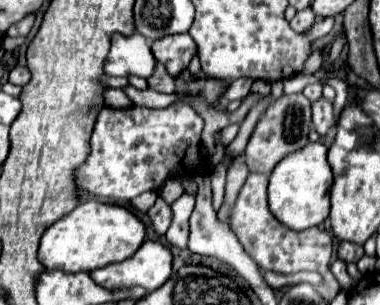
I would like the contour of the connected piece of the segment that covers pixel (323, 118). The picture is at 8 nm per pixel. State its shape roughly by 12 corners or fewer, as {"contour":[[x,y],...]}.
{"contour":[[313,102],[315,130],[325,136],[335,124],[331,102]]}

